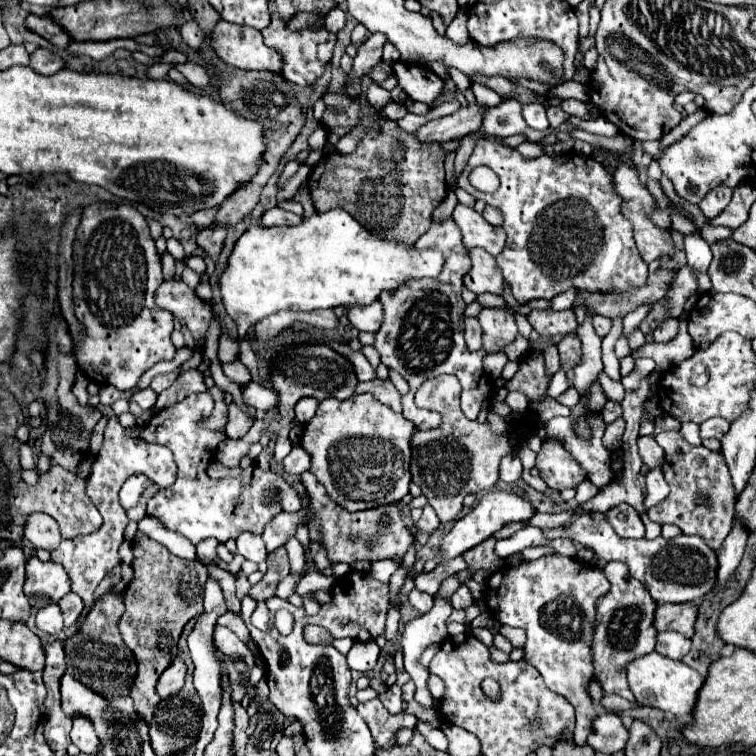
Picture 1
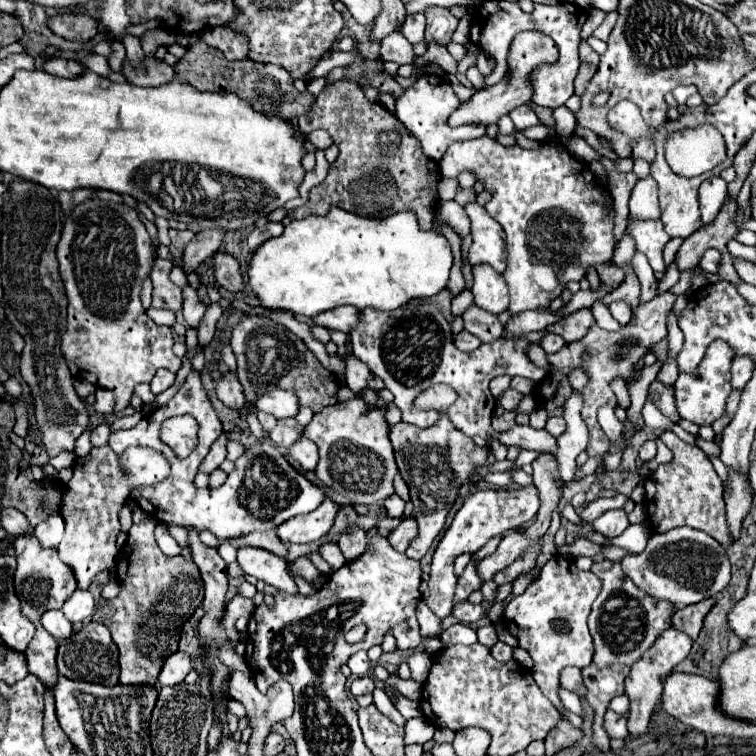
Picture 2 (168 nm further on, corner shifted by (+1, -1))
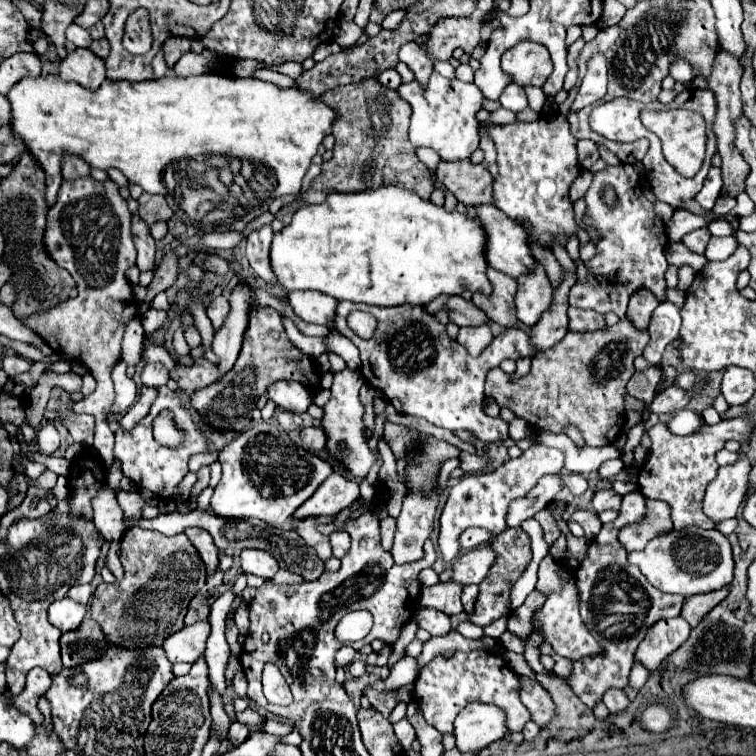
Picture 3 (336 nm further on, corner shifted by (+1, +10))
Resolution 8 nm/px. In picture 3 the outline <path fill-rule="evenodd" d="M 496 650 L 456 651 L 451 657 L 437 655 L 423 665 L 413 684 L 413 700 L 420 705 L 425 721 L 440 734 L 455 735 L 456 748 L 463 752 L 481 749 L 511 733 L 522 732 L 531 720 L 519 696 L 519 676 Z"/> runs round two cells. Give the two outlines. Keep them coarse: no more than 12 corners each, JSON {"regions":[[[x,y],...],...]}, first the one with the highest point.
{"regions":[[[496,650],[456,651],[423,665],[413,700],[452,734],[472,702],[504,712],[507,734],[531,720],[519,676]],[[469,703],[455,717],[460,751],[508,737],[504,712]]]}

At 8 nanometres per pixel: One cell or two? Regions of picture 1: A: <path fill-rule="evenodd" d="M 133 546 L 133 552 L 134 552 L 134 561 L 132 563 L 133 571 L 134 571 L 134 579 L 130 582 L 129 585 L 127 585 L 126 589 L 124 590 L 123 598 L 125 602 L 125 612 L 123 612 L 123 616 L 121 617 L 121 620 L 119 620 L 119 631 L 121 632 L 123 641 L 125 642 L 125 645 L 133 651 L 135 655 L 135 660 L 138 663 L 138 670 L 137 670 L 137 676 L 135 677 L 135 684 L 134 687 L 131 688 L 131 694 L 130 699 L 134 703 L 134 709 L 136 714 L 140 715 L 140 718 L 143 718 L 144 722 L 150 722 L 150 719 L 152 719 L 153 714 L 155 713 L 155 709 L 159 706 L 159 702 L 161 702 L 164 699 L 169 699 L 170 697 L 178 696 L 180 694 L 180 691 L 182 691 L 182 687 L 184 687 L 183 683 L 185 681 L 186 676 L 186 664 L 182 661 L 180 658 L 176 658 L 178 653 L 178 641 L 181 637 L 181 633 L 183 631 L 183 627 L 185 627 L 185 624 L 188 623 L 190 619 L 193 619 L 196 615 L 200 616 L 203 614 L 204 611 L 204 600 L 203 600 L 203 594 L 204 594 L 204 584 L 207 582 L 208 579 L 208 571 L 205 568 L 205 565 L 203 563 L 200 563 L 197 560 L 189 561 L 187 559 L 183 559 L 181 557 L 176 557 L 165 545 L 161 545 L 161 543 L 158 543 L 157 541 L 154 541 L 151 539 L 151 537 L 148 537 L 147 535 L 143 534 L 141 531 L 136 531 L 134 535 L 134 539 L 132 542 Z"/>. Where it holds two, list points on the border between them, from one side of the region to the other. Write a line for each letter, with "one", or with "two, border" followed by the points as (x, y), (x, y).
A: two, border (176, 658), (160, 673), (156, 680), (155, 690), (162, 699)

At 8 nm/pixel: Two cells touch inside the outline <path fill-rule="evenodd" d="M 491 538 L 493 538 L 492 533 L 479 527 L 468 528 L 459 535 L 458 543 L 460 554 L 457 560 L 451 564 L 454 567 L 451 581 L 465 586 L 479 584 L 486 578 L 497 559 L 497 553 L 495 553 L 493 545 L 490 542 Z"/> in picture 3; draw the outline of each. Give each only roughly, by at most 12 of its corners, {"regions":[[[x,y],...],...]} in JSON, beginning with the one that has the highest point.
{"regions":[[[479,527],[468,528],[458,537],[460,553],[493,538]],[[490,541],[460,553],[451,581],[479,584],[497,553]]]}

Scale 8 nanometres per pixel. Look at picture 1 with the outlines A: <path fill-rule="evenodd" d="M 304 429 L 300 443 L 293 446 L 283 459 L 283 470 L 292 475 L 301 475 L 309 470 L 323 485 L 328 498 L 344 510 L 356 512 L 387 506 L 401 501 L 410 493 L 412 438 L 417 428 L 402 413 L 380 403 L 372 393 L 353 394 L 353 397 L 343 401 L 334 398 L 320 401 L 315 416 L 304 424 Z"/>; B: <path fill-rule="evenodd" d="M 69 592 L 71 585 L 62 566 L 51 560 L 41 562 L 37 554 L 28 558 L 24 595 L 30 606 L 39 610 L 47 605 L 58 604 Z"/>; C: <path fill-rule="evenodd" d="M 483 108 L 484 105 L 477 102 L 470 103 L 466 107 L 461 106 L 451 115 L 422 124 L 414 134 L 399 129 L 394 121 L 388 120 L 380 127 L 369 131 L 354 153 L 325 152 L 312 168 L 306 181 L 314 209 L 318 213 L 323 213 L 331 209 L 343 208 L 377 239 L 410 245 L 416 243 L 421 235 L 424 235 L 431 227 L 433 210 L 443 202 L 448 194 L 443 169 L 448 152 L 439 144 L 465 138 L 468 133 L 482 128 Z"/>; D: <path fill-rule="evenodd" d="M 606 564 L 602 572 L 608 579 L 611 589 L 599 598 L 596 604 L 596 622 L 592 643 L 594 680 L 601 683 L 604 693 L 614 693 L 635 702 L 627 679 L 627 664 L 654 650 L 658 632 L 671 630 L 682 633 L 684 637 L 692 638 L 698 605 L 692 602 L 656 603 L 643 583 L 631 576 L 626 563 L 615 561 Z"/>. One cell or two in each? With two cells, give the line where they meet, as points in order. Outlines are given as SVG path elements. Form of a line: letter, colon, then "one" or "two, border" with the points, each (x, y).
A: two, border (299, 443), (309, 456), (309, 469)
B: one
C: two, border (414, 134), (421, 142), (434, 142), (438, 144)
D: two, border (658, 603), (654, 608), (652, 618), (652, 626), (657, 632)

